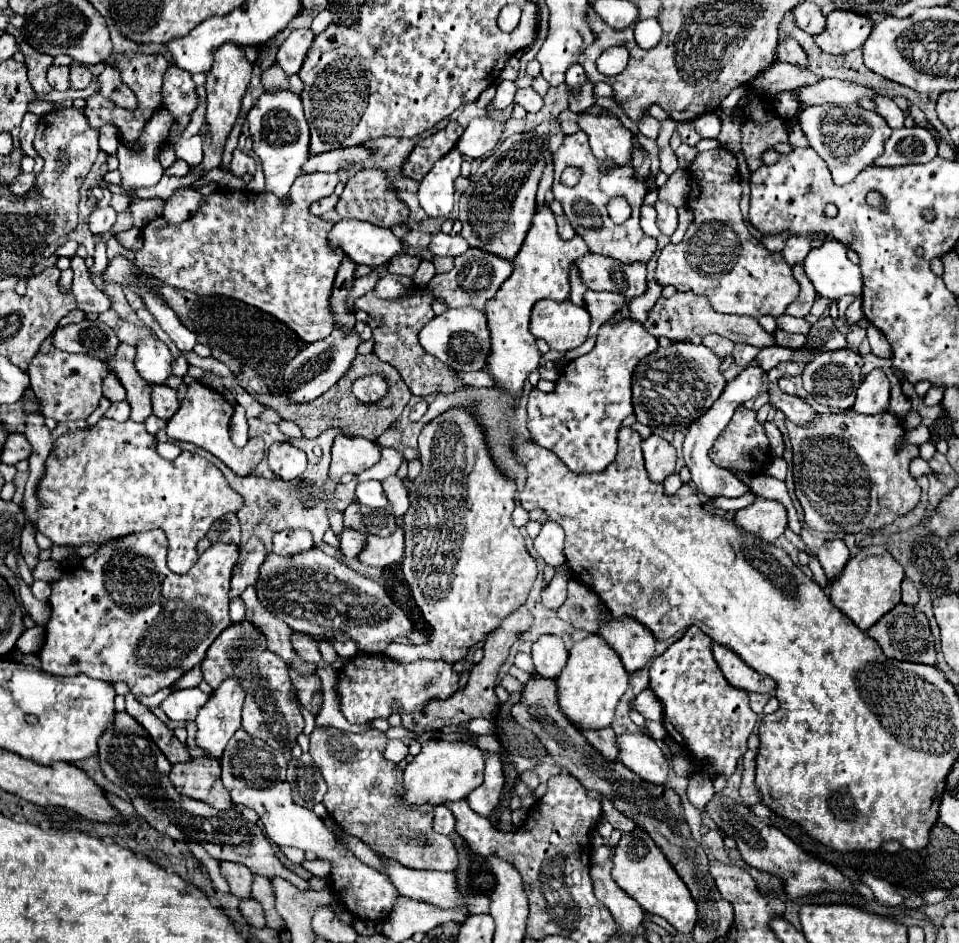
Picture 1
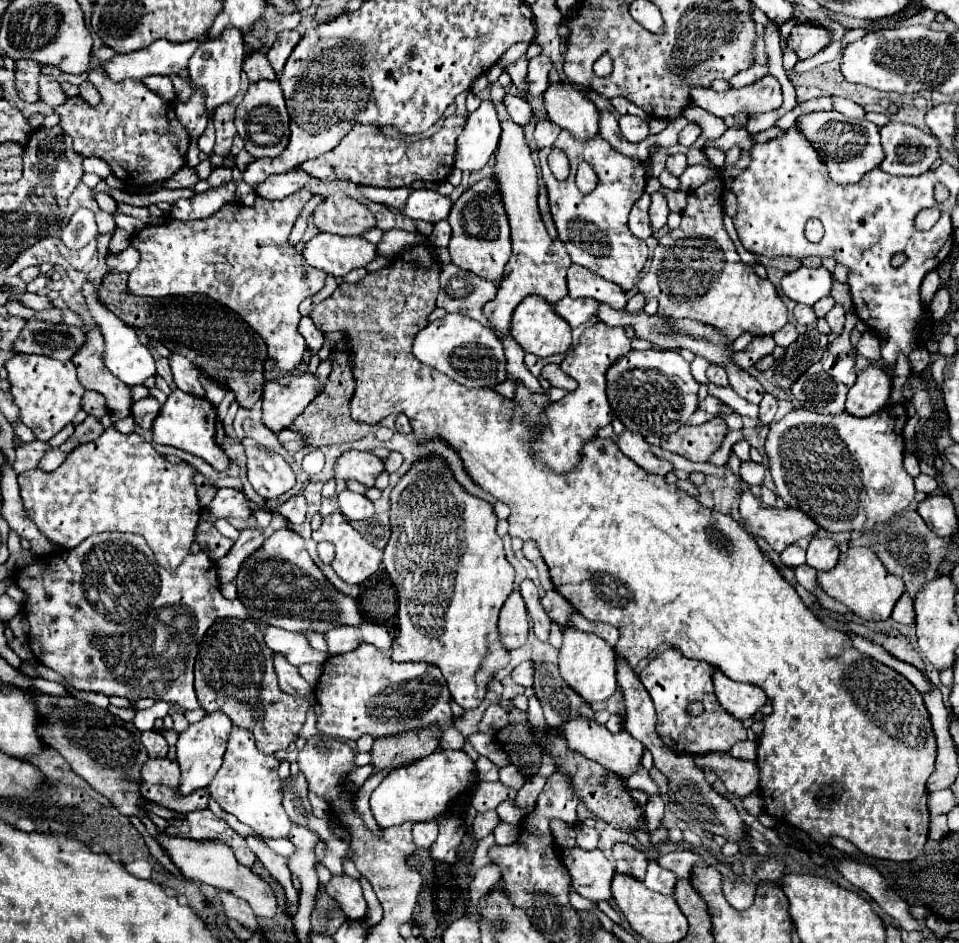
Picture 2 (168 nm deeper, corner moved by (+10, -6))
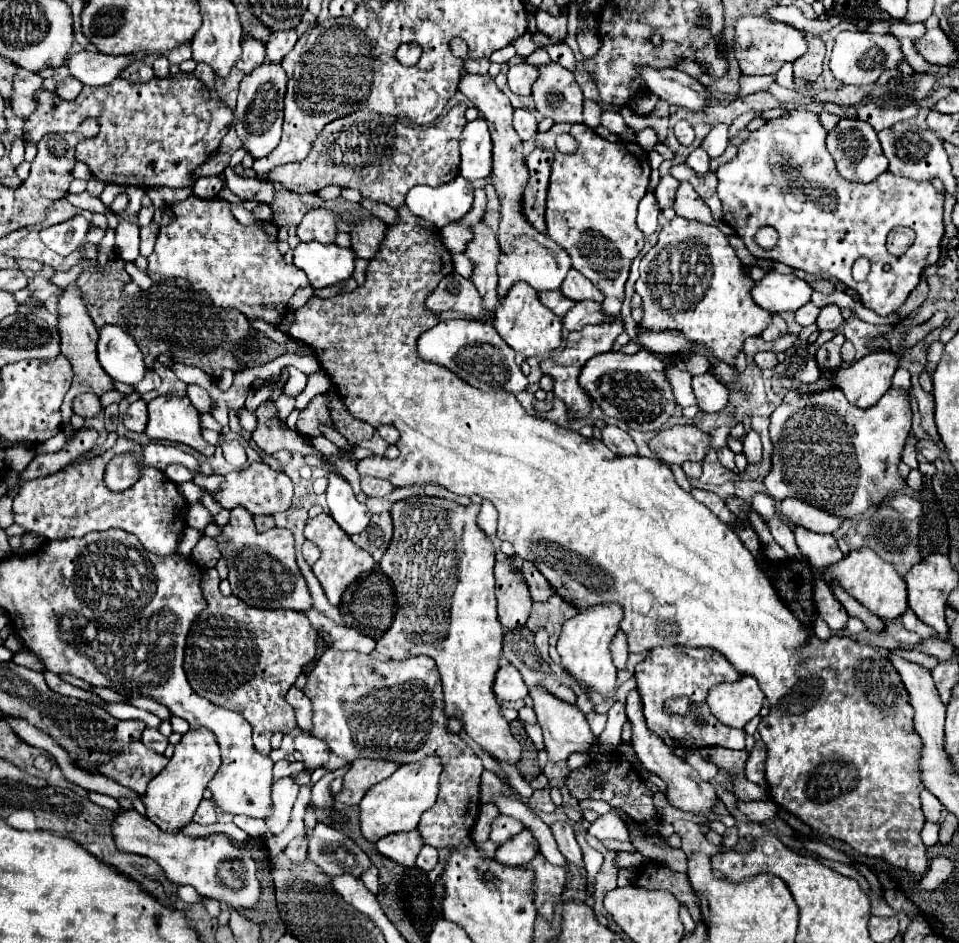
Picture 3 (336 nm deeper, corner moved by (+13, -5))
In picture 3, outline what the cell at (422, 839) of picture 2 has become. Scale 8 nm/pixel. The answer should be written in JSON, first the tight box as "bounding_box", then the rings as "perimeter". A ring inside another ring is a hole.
{"bounding_box":[376,831,422,867],"perimeter":[[[418,831],[386,835],[376,843],[376,849],[380,855],[392,859],[394,863],[398,863],[402,867],[412,867],[422,849],[422,847],[418,847],[418,837],[420,837]]]}

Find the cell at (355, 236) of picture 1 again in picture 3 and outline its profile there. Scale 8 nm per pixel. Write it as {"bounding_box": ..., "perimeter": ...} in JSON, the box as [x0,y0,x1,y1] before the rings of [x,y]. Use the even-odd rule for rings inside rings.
{"bounding_box":[294,243,354,287],"perimeter":[[[300,243],[294,249],[294,265],[308,275],[310,287],[332,287],[352,277],[354,251],[336,247],[334,243]]]}

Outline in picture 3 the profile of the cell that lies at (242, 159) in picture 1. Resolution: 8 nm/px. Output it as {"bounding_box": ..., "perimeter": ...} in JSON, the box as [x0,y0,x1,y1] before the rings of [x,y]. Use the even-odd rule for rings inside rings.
{"bounding_box":[192,175,224,199],"perimeter":[[[216,175],[212,177],[198,177],[196,183],[192,185],[192,193],[200,199],[212,199],[218,195],[218,191],[224,187],[224,181]]]}

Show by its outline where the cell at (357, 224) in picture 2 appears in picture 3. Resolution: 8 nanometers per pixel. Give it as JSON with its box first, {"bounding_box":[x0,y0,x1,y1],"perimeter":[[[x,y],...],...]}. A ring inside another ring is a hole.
{"bounding_box":[296,209,338,243],"perimeter":[[[314,209],[304,215],[302,223],[296,227],[296,235],[302,243],[332,243],[336,237],[336,223],[338,217],[334,217],[330,211]]]}

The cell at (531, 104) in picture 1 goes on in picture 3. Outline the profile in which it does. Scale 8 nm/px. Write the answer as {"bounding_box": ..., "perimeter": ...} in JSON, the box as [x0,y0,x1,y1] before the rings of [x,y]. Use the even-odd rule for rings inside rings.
{"bounding_box":[514,109,538,141],"perimeter":[[[516,109],[514,111],[514,129],[520,135],[522,141],[528,141],[538,131],[538,121],[528,109]]]}

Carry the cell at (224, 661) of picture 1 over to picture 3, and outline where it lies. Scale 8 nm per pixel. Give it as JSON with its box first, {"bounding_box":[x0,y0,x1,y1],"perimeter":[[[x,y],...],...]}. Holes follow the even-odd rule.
{"bounding_box":[184,569,318,755],"perimeter":[[[206,569],[202,573],[202,595],[208,603],[206,611],[194,619],[184,651],[184,671],[192,689],[204,699],[220,705],[224,709],[234,709],[244,715],[254,731],[254,747],[262,755],[270,755],[270,737],[274,731],[288,733],[296,729],[294,709],[286,701],[286,691],[294,685],[302,669],[316,657],[318,633],[310,625],[308,617],[300,611],[258,611],[258,607],[246,607],[236,595],[224,597],[218,591],[218,571]]]}

